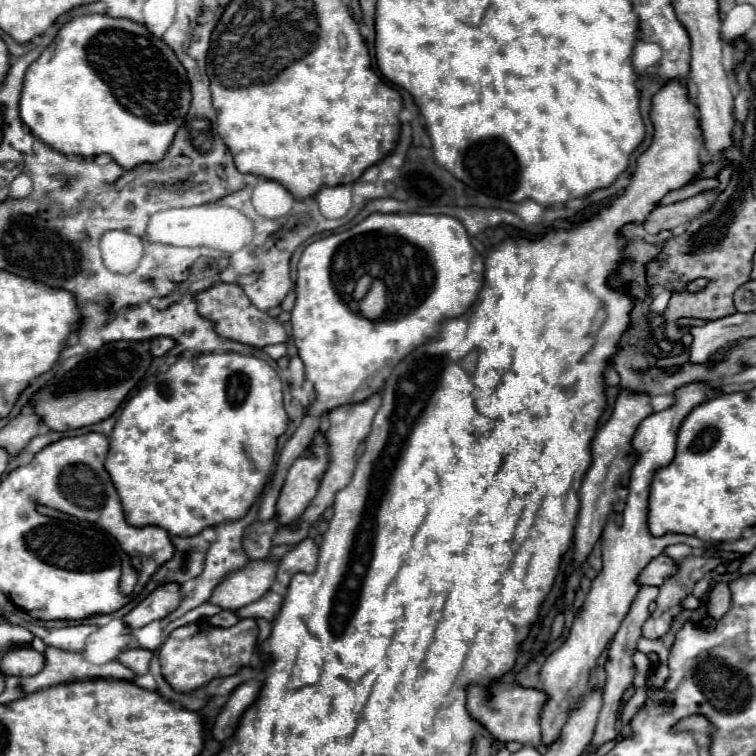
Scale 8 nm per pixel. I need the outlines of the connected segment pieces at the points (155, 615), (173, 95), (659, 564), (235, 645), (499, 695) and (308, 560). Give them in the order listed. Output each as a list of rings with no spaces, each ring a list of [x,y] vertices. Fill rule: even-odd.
[[[161,584],[155,588],[141,604],[137,604],[123,620],[131,628],[141,628],[153,620],[169,616],[183,600],[183,590],[179,584]]]
[[[85,14],[67,22],[59,30],[57,40],[29,66],[19,114],[25,126],[47,146],[83,158],[109,154],[119,166],[131,170],[143,162],[159,162],[165,156],[177,128],[185,120],[189,102],[187,72],[161,38],[155,38],[143,24],[127,18]]]
[[[657,556],[655,560],[651,560],[647,564],[647,568],[641,572],[639,576],[639,584],[651,584],[651,586],[659,586],[663,584],[663,580],[669,580],[671,576],[675,576],[675,572],[679,572],[677,562],[671,556]]]
[[[253,618],[239,620],[231,628],[217,628],[217,626],[211,626],[207,620],[175,628],[157,652],[163,678],[171,684],[175,692],[187,694],[207,686],[215,678],[233,676],[245,666],[257,666],[259,664],[255,654],[257,634],[259,634],[259,628]]]
[[[499,682],[491,686],[469,686],[467,688],[467,708],[475,720],[479,720],[497,740],[501,742],[519,742],[531,744],[541,752],[549,750],[551,744],[543,744],[539,714],[543,704],[547,702],[547,694],[537,688],[503,688]],[[491,696],[491,700],[487,700]]]
[[[305,538],[303,542],[299,542],[293,550],[289,550],[281,562],[279,562],[279,570],[277,570],[277,582],[287,586],[291,576],[297,572],[313,572],[317,566],[317,556],[319,556],[319,548],[311,538]]]

